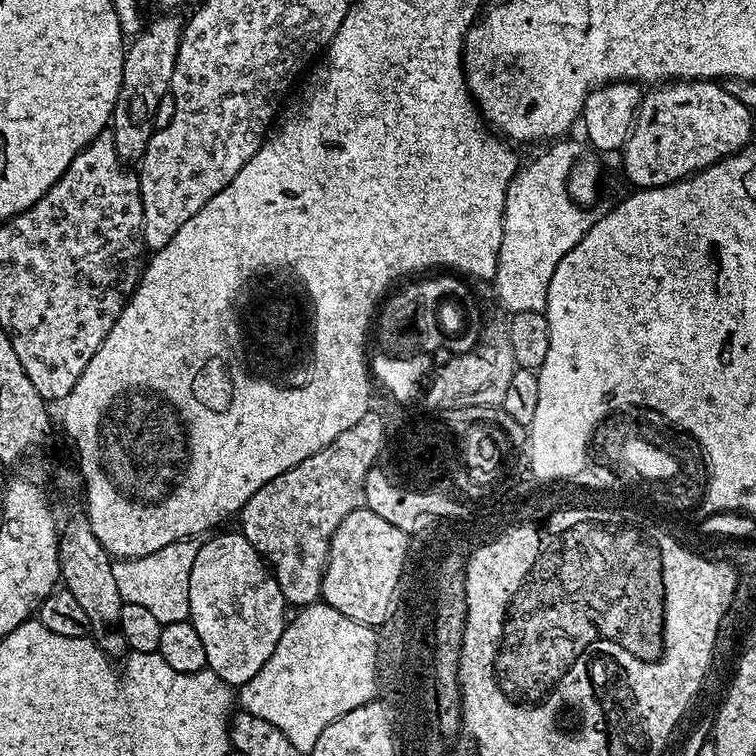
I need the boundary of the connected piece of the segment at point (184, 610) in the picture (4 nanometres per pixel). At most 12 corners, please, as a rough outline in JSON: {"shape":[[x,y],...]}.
{"shape":[[201,541],[112,563],[121,600],[160,624],[190,617]]}

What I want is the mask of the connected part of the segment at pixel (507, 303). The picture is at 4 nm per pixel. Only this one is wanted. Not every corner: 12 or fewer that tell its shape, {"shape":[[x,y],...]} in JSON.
{"shape":[[547,145],[506,190],[496,296],[544,312],[594,219],[568,193],[585,155]]}

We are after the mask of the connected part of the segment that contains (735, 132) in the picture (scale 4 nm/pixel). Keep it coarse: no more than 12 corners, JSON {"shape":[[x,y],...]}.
{"shape":[[710,80],[640,97],[624,176],[661,188],[749,147],[753,109]]}

